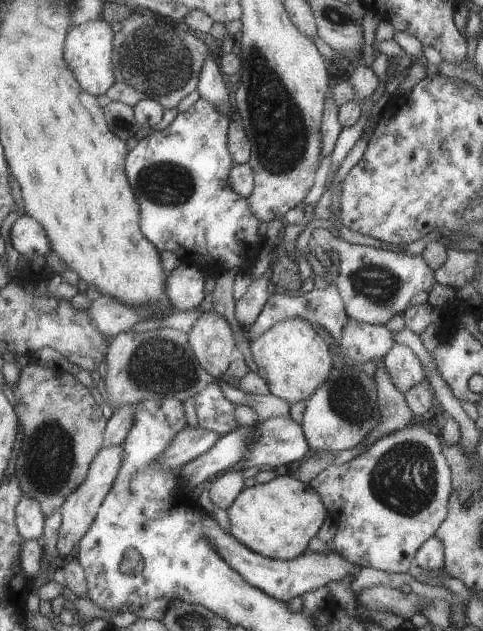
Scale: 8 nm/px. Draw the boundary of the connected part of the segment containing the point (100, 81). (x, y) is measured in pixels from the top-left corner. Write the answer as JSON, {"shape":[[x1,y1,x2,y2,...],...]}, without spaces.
{"shape":[[104,19,85,22,81,25,74,25,66,37,64,45,64,58,74,72,78,84,88,94,106,95,106,91,114,84,115,76,112,66,112,51,114,48,114,35,112,26]]}

